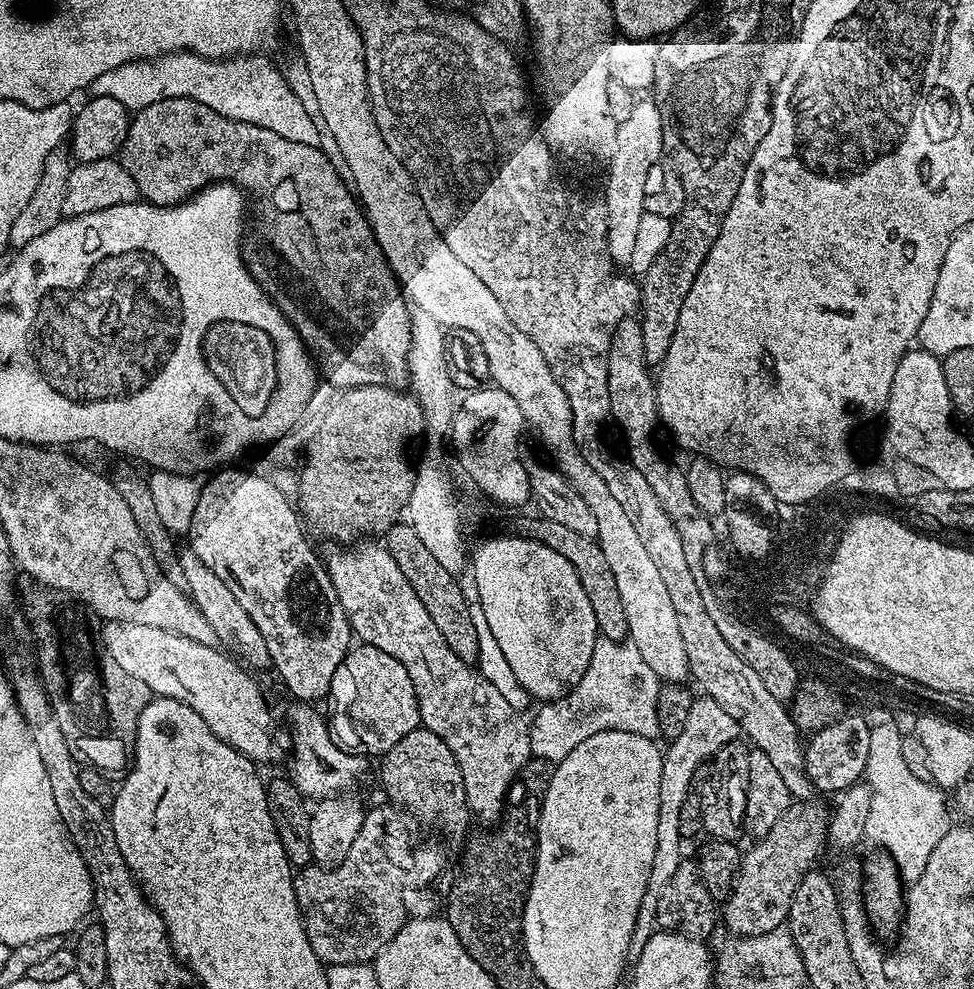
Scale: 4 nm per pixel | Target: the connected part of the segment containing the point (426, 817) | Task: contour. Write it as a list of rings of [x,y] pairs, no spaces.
[[[423,726],[416,728],[410,734],[406,734],[402,742],[394,742],[394,746],[390,746],[390,750],[383,753],[380,762],[380,784],[384,787],[385,794],[393,800],[389,801],[397,809],[405,813],[413,812],[422,823],[437,824],[440,828],[456,828],[463,822],[464,816],[466,817],[466,805],[462,774],[458,770],[458,762],[454,754],[450,754],[450,746],[446,746],[446,742],[438,738],[438,734],[434,734]]]

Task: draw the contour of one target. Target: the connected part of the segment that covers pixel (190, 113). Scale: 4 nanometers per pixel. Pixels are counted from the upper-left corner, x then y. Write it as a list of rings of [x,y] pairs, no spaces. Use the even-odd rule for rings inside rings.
[[[166,98],[162,102],[154,102],[154,106],[146,106],[141,112],[131,117],[126,142],[122,142],[118,153],[121,166],[134,178],[134,186],[138,186],[141,197],[147,203],[156,204],[159,208],[166,208],[173,204],[183,204],[189,196],[195,196],[202,188],[217,182],[227,182],[236,185],[241,190],[246,190],[249,197],[256,199],[256,205],[251,205],[250,212],[256,217],[251,217],[250,231],[242,241],[242,255],[248,272],[258,282],[258,286],[278,306],[278,310],[286,317],[292,326],[293,333],[304,341],[306,349],[311,355],[316,355],[324,376],[336,387],[336,390],[349,388],[383,386],[383,388],[403,389],[409,383],[408,356],[414,341],[414,329],[412,320],[408,317],[409,301],[402,291],[401,284],[388,265],[388,259],[382,254],[380,247],[376,245],[376,236],[364,209],[353,189],[338,176],[330,159],[320,147],[306,146],[302,142],[290,142],[290,138],[282,138],[282,134],[274,134],[274,130],[266,130],[266,126],[254,126],[250,122],[238,122],[234,118],[226,118],[210,106],[202,106],[202,102],[194,102],[190,98]]]

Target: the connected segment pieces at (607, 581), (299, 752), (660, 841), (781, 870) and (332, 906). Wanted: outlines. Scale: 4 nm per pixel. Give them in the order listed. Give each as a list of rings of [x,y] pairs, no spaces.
[[[543,518],[528,520],[518,530],[524,538],[537,540],[554,554],[562,554],[570,566],[578,574],[578,582],[582,582],[582,590],[586,590],[586,598],[590,598],[590,607],[594,610],[594,622],[599,635],[605,640],[623,641],[628,635],[626,614],[622,611],[622,600],[618,598],[618,588],[614,586],[614,574],[610,574],[610,566],[606,566],[606,558],[600,552],[600,545],[590,536],[583,536],[574,530],[566,530],[562,522],[550,522]]]
[[[304,702],[293,703],[288,712],[288,728],[292,731],[292,785],[300,791],[301,796],[313,801],[326,796],[348,794],[360,780],[364,772],[365,761],[352,752],[343,752],[332,738],[329,721],[316,716],[315,707]]]
[[[699,695],[692,701],[691,708],[679,735],[663,751],[663,766],[661,781],[658,784],[658,834],[654,846],[654,860],[652,862],[652,873],[648,879],[648,892],[645,893],[640,903],[640,909],[634,922],[634,930],[628,947],[628,960],[635,962],[642,954],[642,946],[652,937],[656,923],[656,893],[678,870],[682,862],[680,856],[680,812],[685,801],[689,799],[688,788],[694,778],[694,770],[700,767],[724,745],[737,741],[741,735],[740,726],[730,714],[718,706],[712,698]]]
[[[793,802],[770,826],[765,836],[755,841],[749,852],[745,851],[740,857],[740,867],[736,869],[736,876],[732,879],[732,886],[728,890],[726,899],[723,901],[722,924],[732,931],[737,937],[757,936],[770,930],[781,927],[788,919],[790,902],[798,890],[802,878],[807,872],[813,871],[816,855],[823,849],[828,837],[829,809],[815,808],[812,802]]]
[[[395,807],[368,808],[364,813],[364,821],[358,830],[358,838],[340,864],[335,868],[319,866],[304,866],[293,875],[292,885],[296,895],[296,905],[300,911],[300,918],[304,923],[306,938],[310,938],[310,946],[314,946],[314,954],[325,966],[329,964],[367,964],[375,961],[376,955],[402,930],[402,926],[409,919],[410,913],[406,897],[413,890],[420,890],[431,878],[432,868],[436,860],[443,858],[440,850],[432,856],[424,856],[419,860],[412,849],[412,840],[400,822],[401,813]]]

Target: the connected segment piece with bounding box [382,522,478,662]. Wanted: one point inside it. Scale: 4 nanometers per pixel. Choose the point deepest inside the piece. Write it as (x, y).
(436, 587)

